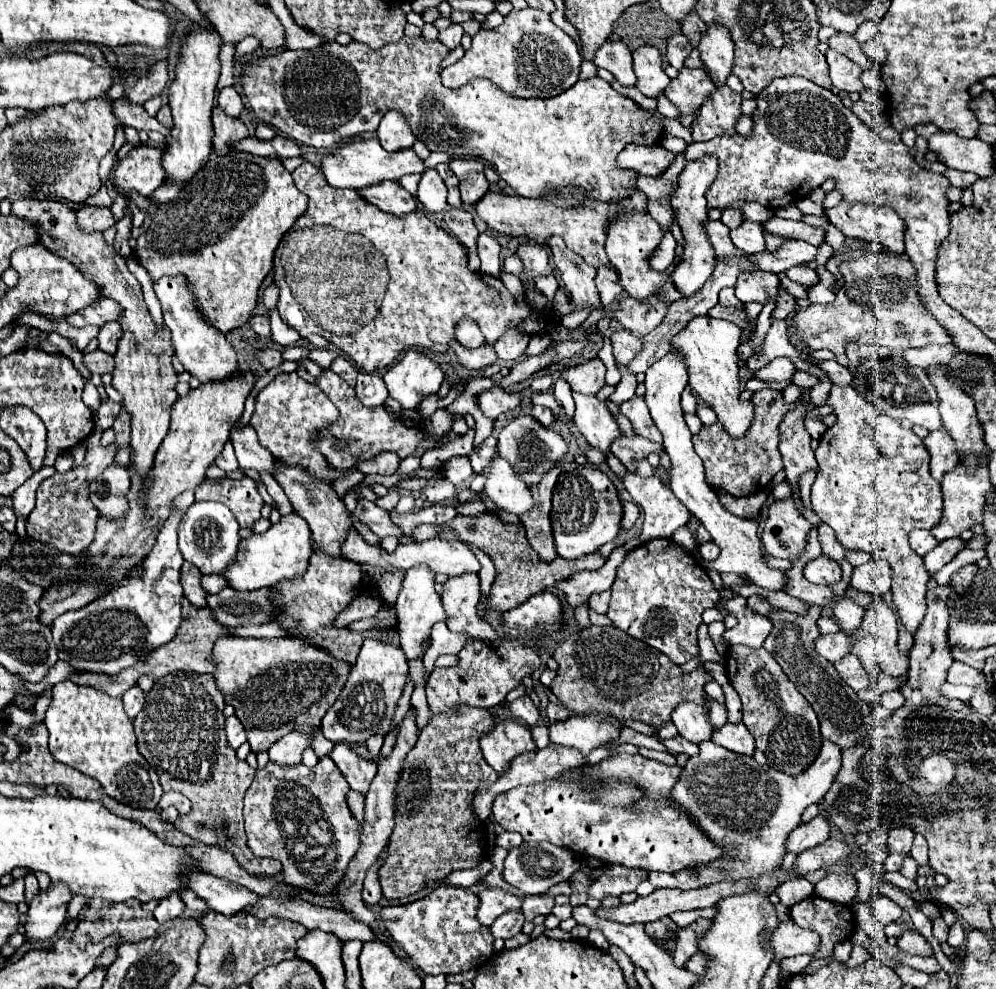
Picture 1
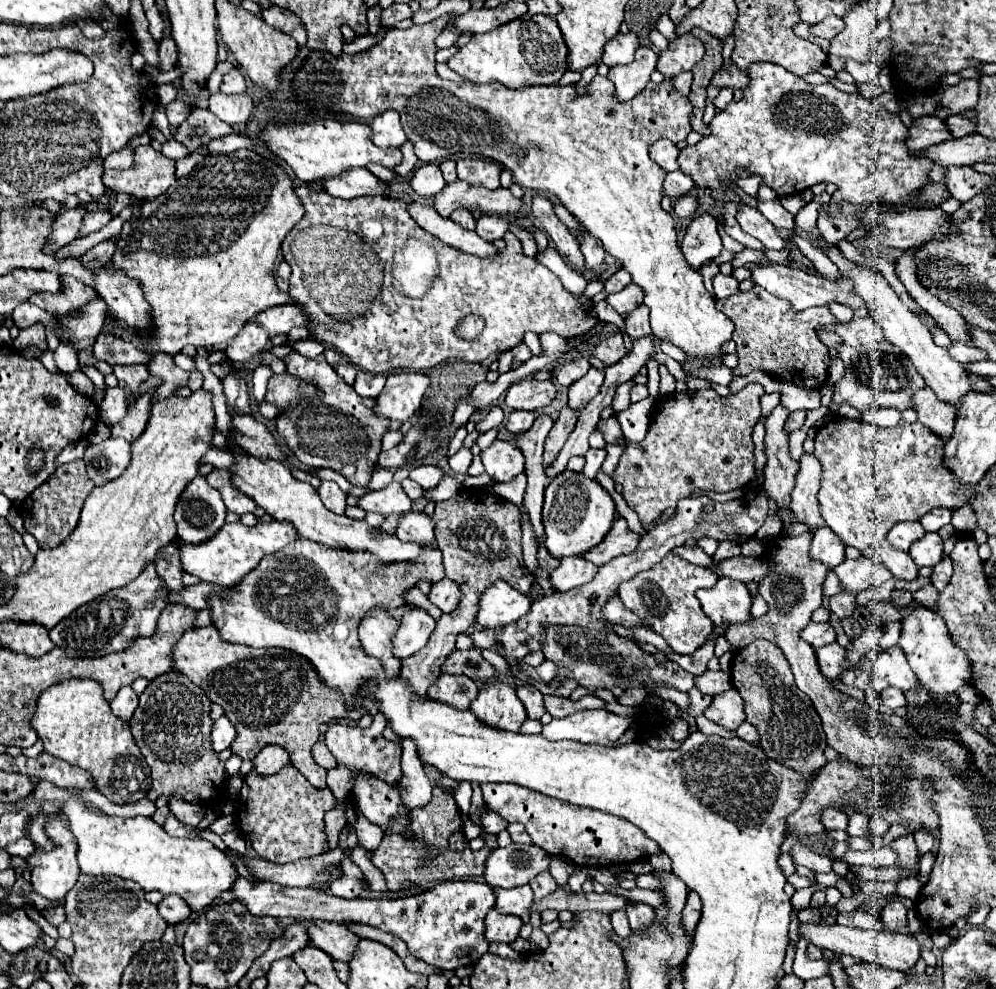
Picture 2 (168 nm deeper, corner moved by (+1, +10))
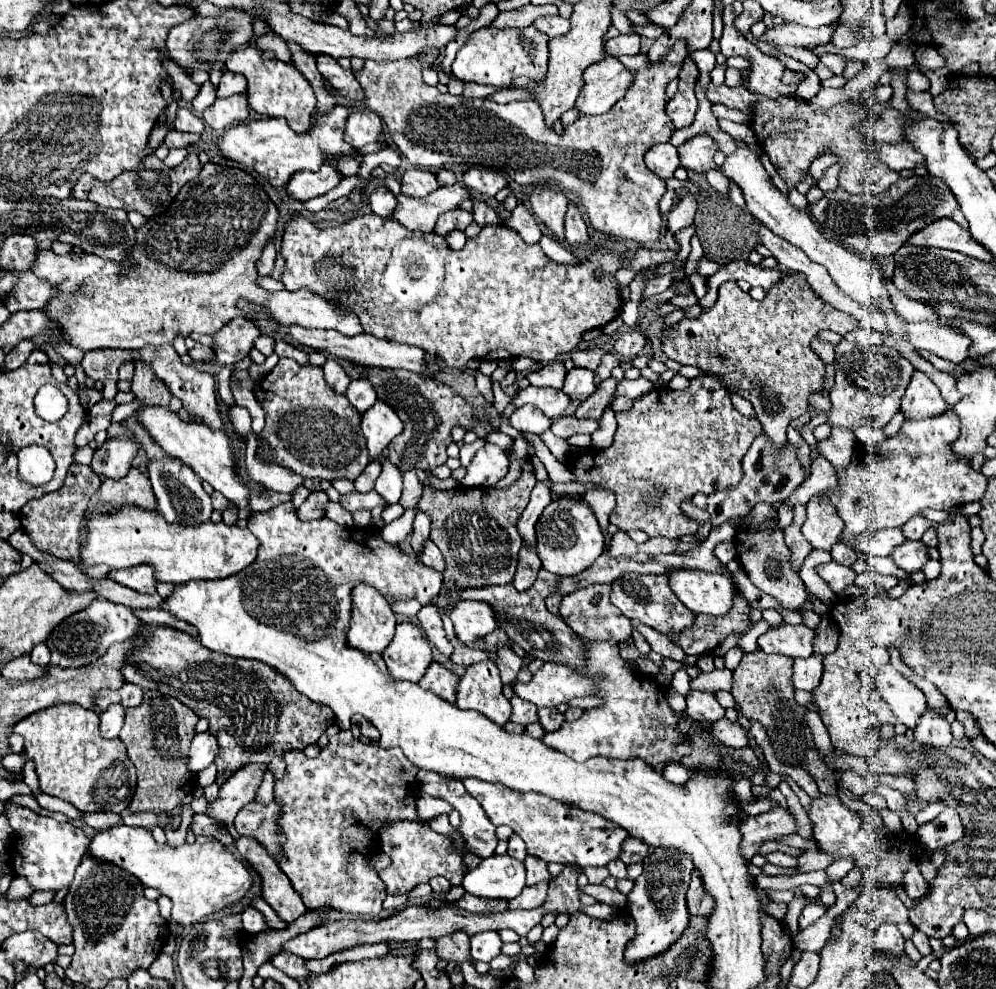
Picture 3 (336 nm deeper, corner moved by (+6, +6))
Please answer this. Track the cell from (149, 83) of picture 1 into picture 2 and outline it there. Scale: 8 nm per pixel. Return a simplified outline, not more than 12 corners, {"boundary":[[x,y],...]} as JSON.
{"boundary":[[167,35],[159,45],[161,69],[177,65],[177,45]]}

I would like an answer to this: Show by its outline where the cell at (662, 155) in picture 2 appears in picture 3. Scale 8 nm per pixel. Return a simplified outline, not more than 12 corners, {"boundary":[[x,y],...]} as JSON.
{"boundary":[[670,143],[650,147],[648,169],[670,179],[680,167],[676,147]]}

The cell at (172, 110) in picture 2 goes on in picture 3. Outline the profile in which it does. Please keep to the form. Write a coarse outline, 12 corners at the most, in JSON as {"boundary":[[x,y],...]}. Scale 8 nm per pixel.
{"boundary":[[178,107],[176,131],[204,133],[204,121],[192,109]]}

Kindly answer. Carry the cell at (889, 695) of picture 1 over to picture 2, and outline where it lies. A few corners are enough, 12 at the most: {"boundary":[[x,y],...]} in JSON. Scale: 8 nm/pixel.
{"boundary":[[887,687],[881,691],[881,703],[889,709],[907,703],[903,691]]}

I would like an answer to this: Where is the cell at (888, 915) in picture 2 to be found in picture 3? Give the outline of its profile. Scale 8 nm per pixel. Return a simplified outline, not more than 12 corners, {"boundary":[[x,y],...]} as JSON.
{"boundary":[[882,923],[874,949],[886,957],[904,955],[904,937],[892,923]]}

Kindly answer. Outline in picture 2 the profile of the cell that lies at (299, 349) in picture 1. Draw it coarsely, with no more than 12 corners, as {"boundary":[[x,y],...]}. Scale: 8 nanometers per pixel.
{"boundary":[[259,365],[253,371],[253,399],[263,403],[271,369]]}

